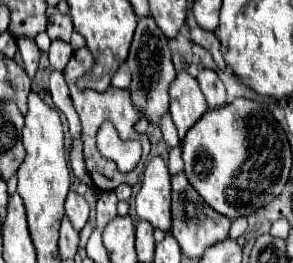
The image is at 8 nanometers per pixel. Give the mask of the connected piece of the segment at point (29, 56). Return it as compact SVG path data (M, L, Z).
M18 39L18 51L24 59L24 69L28 73L28 77L32 79L36 75L38 69L38 57L40 57L40 49L36 47L36 43L32 39Z

